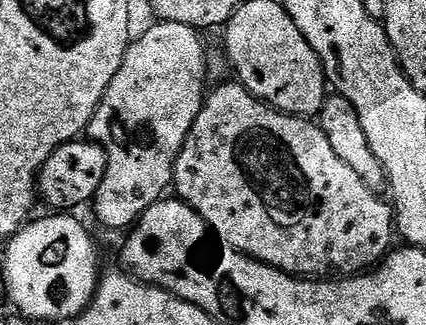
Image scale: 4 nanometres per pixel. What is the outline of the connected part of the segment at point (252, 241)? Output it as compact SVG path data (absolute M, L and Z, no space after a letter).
M238 82L223 84L212 96L210 93L204 99L201 114L197 114L197 122L193 122L193 130L189 130L185 146L175 163L173 192L178 199L184 200L190 208L197 210L197 214L201 214L201 218L211 227L219 243L300 278L342 278L362 274L374 268L388 252L392 251L391 235L394 237L397 232L392 205L384 197L383 201L376 189L365 186L361 177L349 165L341 162L341 158L337 158L333 146L329 146L329 138L325 138L325 134L314 119L279 112L270 104L257 99L248 88L244 88Z

